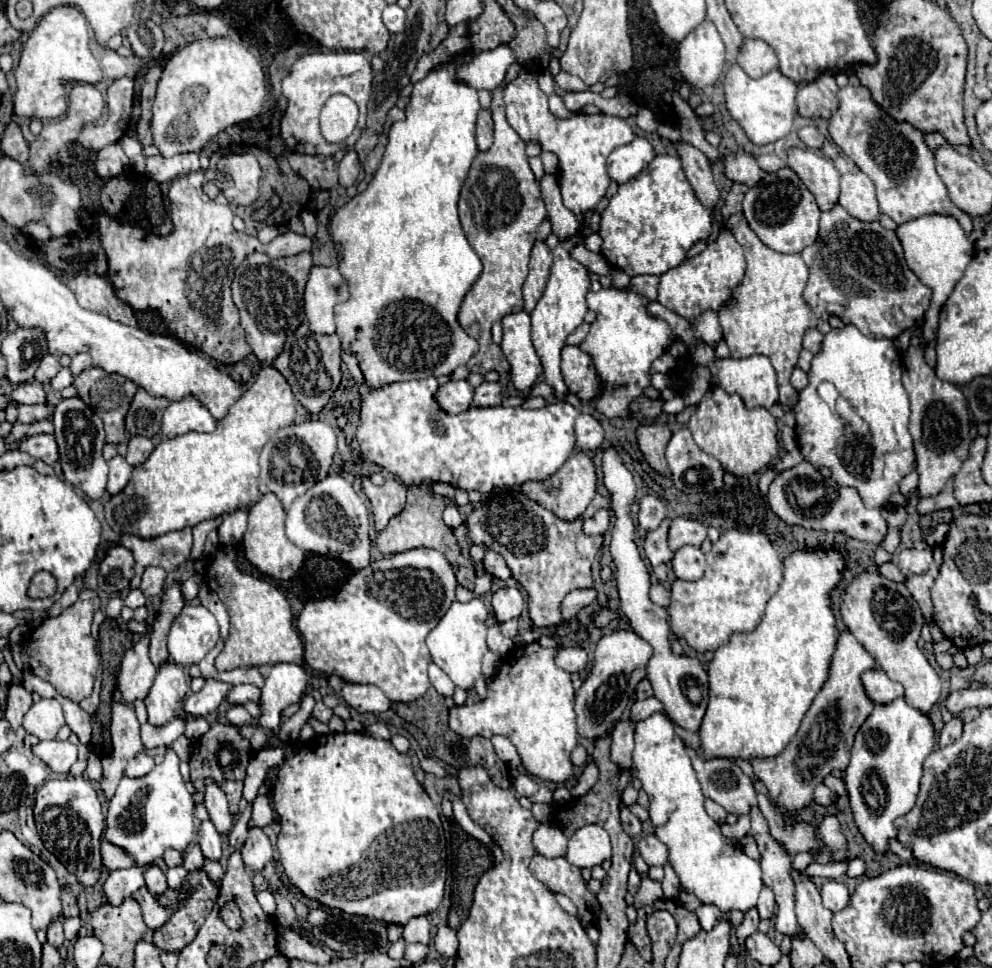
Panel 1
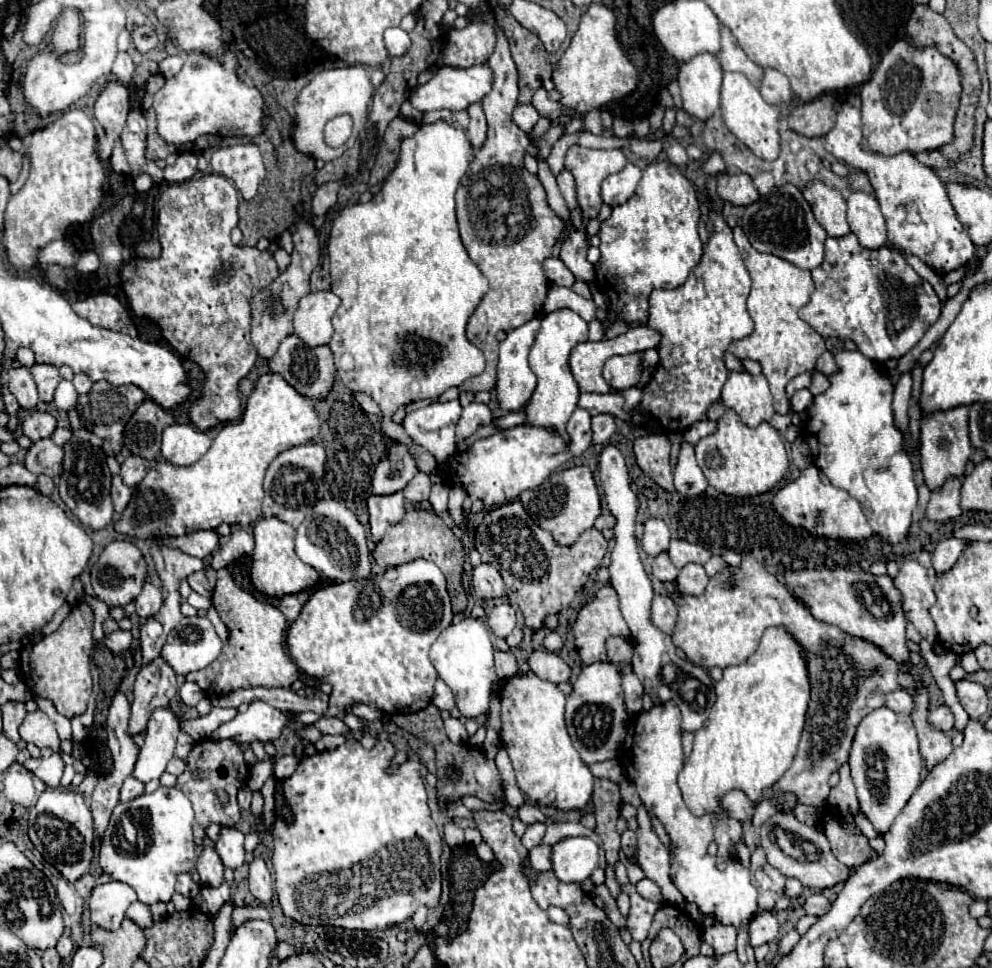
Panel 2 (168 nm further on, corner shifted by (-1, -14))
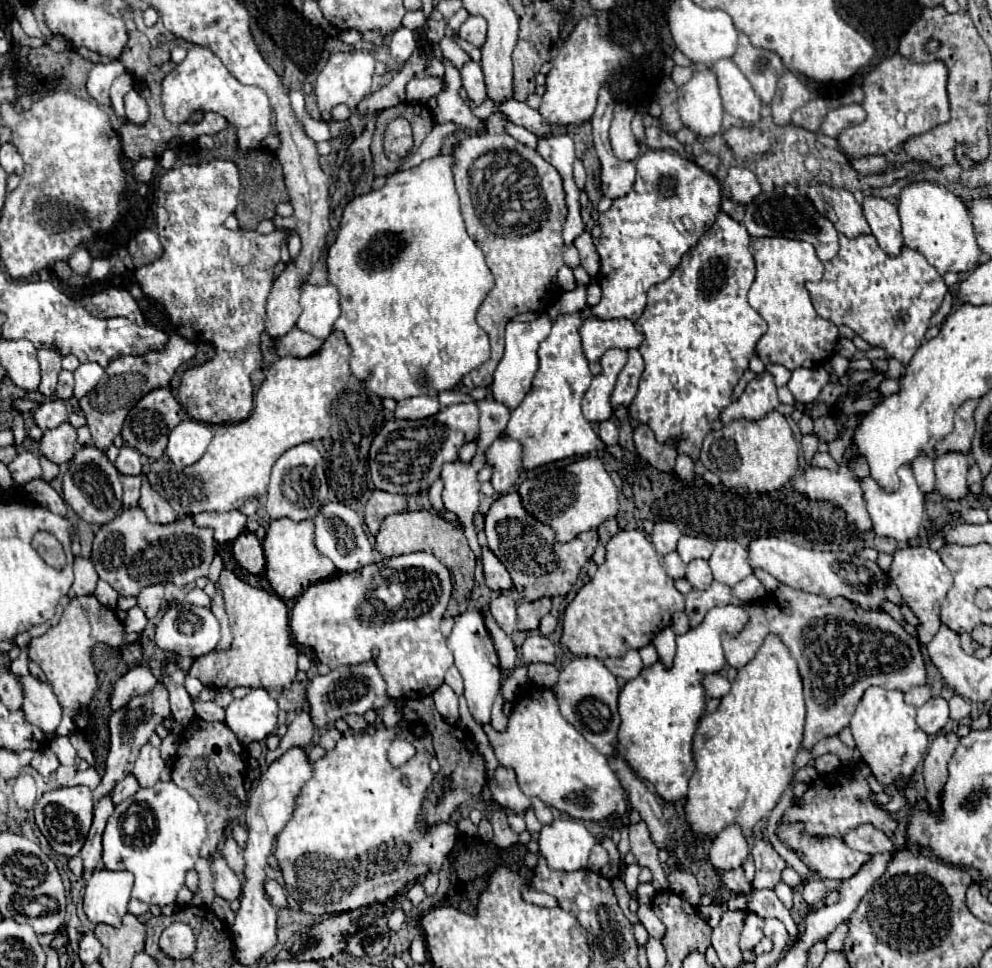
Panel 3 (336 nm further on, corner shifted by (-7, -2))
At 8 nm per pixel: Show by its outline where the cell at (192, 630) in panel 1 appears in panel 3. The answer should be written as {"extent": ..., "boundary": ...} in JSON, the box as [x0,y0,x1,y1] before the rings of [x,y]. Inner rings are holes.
{"extent":[155,604,219,658],"boundary":[[[179,604],[177,608],[167,608],[157,622],[155,628],[155,642],[161,650],[177,654],[181,658],[199,658],[207,652],[211,652],[219,642],[219,622],[213,616],[211,610],[199,608],[193,604]]]}

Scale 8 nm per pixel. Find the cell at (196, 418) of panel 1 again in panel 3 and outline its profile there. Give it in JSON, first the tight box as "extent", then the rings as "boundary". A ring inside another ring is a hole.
{"extent":[165,420,211,466],"boundary":[[[183,420],[171,430],[165,452],[177,466],[191,466],[205,454],[211,438],[211,426],[197,420]]]}

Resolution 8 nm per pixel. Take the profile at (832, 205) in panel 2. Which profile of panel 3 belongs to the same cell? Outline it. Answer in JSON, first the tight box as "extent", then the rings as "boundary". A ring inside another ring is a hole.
{"extent":[807,186,871,238],"boundary":[[[811,186],[807,192],[813,206],[823,214],[837,232],[845,234],[847,238],[857,238],[863,234],[871,234],[867,220],[863,218],[863,208],[857,204],[853,194],[845,188],[833,190],[829,186]]]}

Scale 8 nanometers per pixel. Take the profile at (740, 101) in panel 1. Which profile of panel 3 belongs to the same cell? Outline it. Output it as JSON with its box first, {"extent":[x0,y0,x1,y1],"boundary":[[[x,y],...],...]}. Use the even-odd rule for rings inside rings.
{"extent":[709,58,763,122],"boundary":[[[727,58],[711,64],[709,68],[715,70],[725,112],[729,112],[735,118],[741,118],[743,122],[757,122],[761,118],[763,104],[755,96],[743,72],[735,66],[735,62]]]}

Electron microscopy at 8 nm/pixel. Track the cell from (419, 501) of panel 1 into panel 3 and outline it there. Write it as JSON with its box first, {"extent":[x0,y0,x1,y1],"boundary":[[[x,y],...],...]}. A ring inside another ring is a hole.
{"extent":[375,510,475,618],"boundary":[[[417,510],[417,512],[401,512],[401,514],[387,516],[383,520],[375,540],[377,540],[375,548],[383,556],[401,556],[401,554],[409,554],[409,552],[431,552],[431,554],[435,554],[449,568],[451,580],[453,580],[453,596],[449,600],[449,608],[447,608],[445,616],[455,618],[455,616],[459,616],[467,610],[471,588],[473,588],[475,556],[473,556],[473,552],[467,544],[467,538],[465,538],[463,530],[445,522],[435,512]]]}

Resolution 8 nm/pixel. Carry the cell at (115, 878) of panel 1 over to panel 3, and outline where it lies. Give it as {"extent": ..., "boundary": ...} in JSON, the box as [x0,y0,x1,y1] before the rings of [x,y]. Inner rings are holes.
{"extent":[83,870,133,928],"boundary":[[[95,870],[87,882],[83,894],[83,910],[93,924],[109,924],[119,928],[121,918],[127,914],[127,902],[133,888],[133,874],[131,872],[109,872],[109,870]]]}

